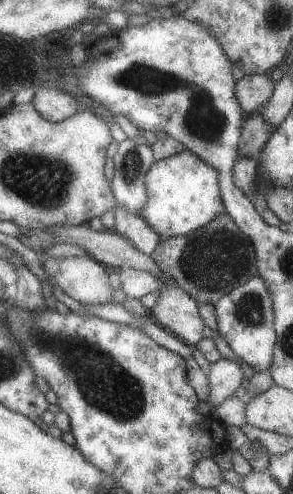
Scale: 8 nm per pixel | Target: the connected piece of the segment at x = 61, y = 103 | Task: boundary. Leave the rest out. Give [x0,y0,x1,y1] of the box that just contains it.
[32,87,78,122]

